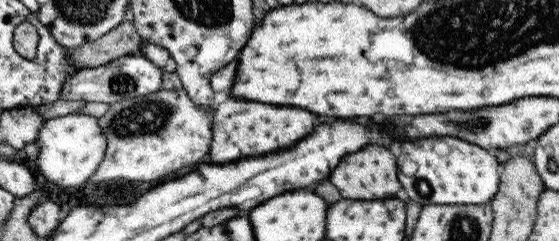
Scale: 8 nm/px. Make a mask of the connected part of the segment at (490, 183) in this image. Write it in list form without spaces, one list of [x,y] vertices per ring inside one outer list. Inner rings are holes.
[[[428,136],[416,142],[402,142],[400,152],[396,156],[396,168],[400,168],[398,174],[398,182],[404,188],[406,196],[410,200],[416,202],[416,206],[424,206],[424,204],[440,204],[440,205],[482,205],[489,203],[497,192],[499,183],[499,171],[496,169],[496,159],[494,154],[468,144],[464,140],[452,138],[452,136]],[[410,166],[410,174],[402,174],[402,168]]]

